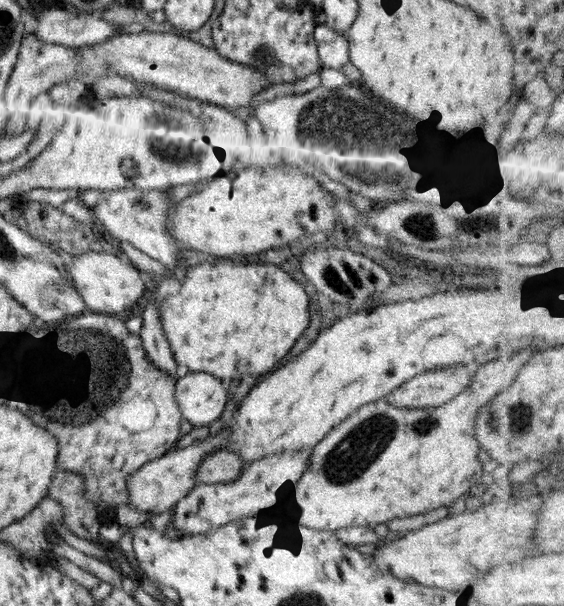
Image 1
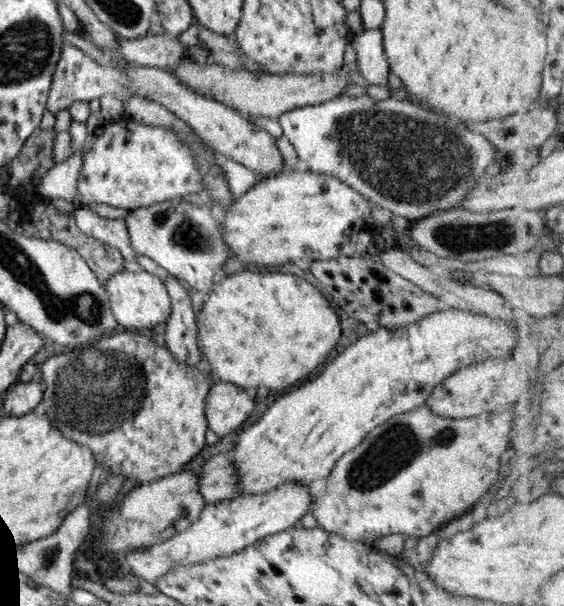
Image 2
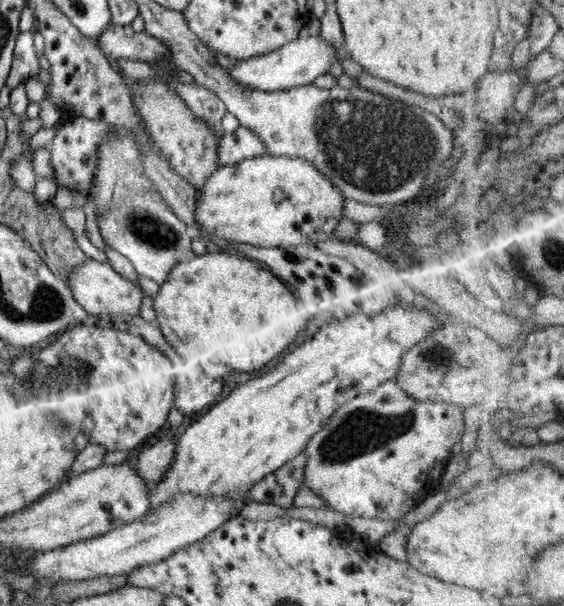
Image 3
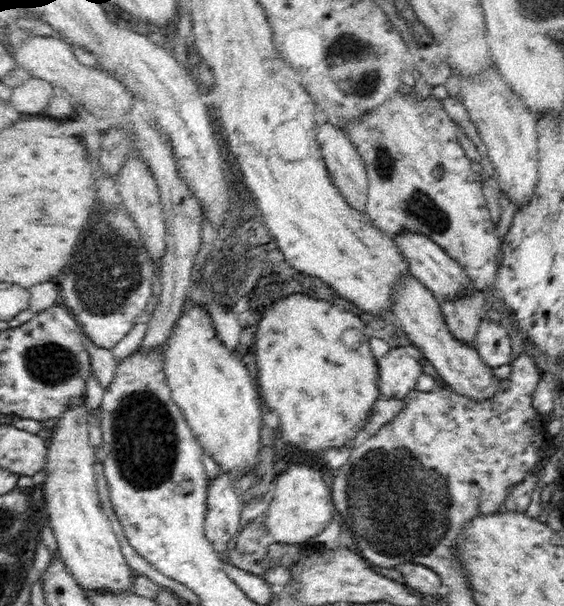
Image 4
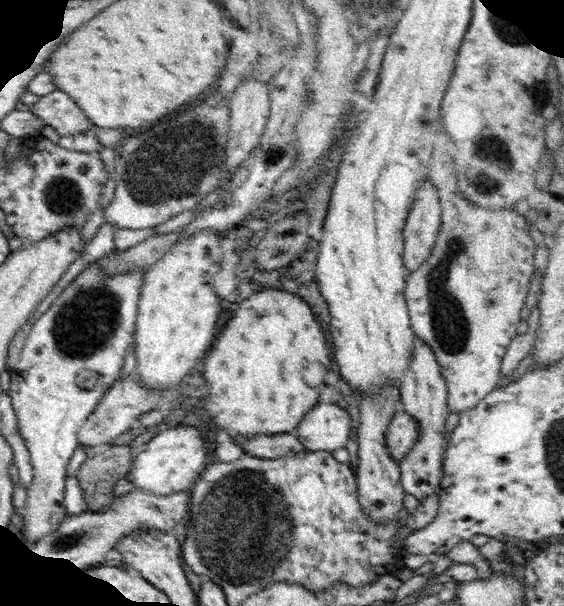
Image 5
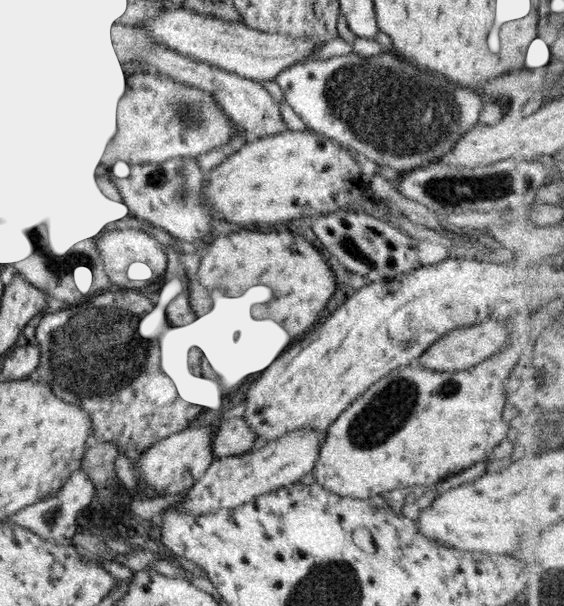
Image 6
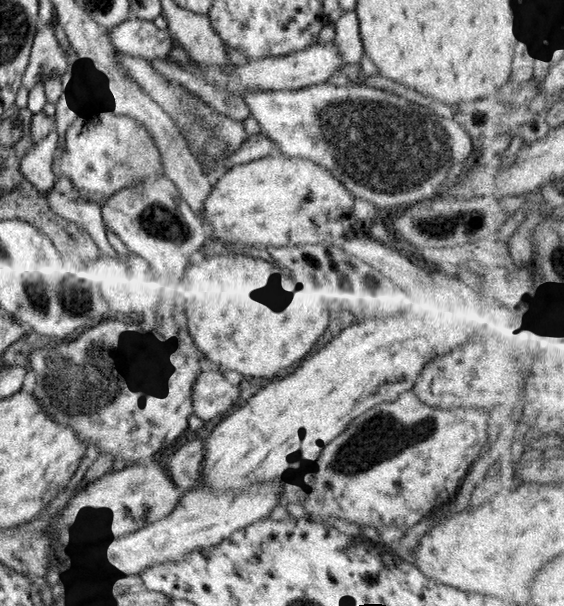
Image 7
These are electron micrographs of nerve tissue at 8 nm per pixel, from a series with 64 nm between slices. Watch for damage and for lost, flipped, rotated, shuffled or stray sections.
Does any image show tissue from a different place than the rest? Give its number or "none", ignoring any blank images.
none

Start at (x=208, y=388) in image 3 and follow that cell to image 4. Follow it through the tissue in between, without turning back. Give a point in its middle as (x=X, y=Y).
(x=398, y=374)

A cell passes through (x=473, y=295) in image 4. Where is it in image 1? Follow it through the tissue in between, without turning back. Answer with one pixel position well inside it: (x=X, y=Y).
(x=219, y=467)

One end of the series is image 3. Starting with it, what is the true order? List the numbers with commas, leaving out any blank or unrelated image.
3, 7, 2, 6, 1, 5, 4

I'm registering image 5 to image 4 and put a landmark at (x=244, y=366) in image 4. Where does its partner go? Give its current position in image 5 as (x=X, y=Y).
(x=212, y=327)

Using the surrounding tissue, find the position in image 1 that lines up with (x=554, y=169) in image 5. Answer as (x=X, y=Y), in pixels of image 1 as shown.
(x=534, y=481)

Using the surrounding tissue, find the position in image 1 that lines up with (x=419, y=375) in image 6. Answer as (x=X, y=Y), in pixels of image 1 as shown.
(x=397, y=410)

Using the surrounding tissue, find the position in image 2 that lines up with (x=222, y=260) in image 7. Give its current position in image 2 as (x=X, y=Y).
(x=254, y=275)

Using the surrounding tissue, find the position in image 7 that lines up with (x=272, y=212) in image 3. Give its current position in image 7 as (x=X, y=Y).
(x=291, y=212)

